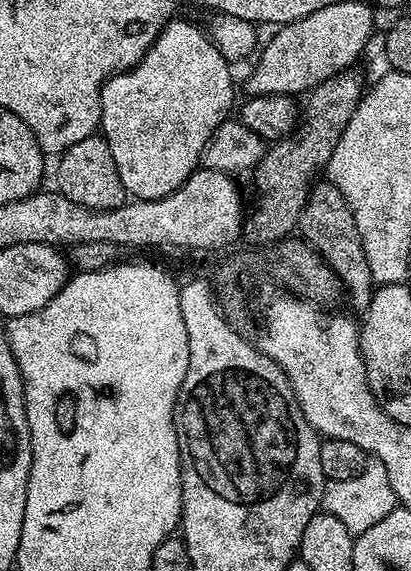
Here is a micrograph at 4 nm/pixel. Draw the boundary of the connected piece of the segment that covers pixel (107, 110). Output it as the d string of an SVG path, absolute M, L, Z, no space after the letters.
M175 17L131 71L113 75L103 85L100 134L108 141L108 149L112 149L112 161L116 161L116 173L120 173L127 196L163 199L185 185L191 173L199 170L212 133L233 112L230 110L234 107L234 79L230 67L207 32L205 35L196 24Z

